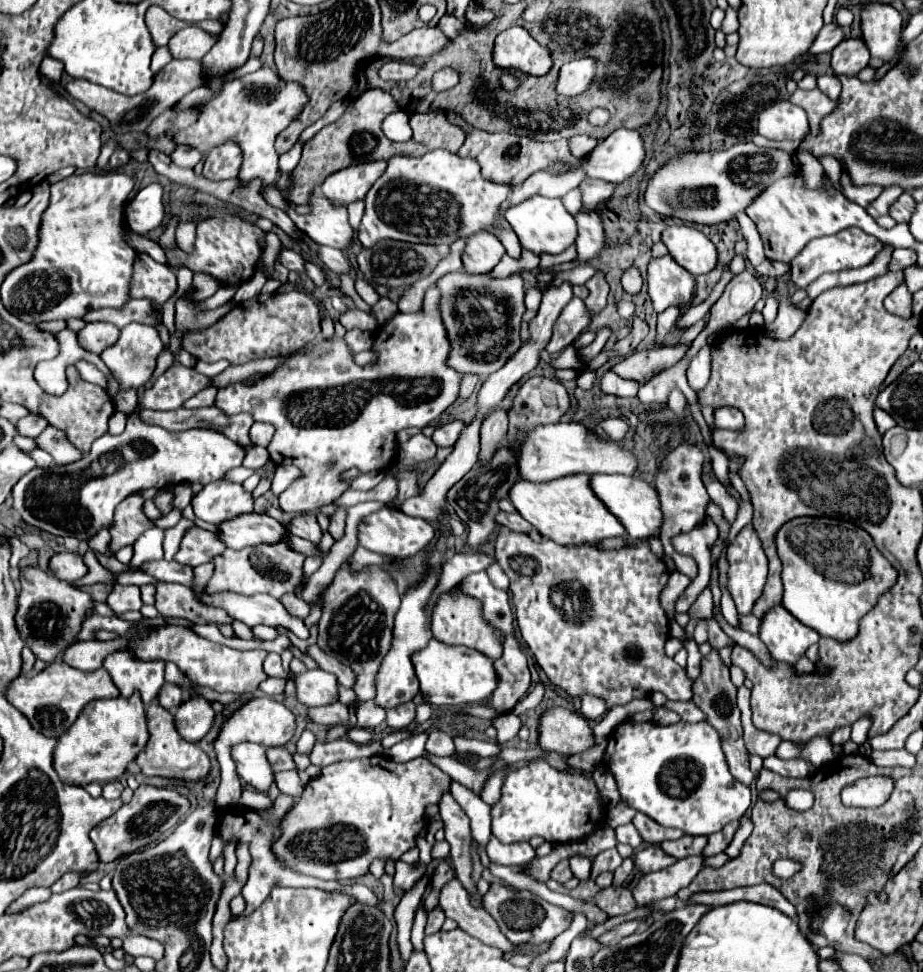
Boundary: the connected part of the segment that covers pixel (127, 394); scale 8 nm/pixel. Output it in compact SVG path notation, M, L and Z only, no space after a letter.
M119 388L119 392L113 396L115 408L123 414L131 414L137 408L137 390L135 388Z

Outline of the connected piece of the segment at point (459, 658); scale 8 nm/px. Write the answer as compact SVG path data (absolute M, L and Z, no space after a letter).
M431 640L427 648L421 648L419 652L415 652L415 656L411 656L411 662L421 682L421 694L425 702L435 706L459 706L459 704L483 702L493 694L497 686L493 660L471 648L463 648L463 646L451 648L439 640Z

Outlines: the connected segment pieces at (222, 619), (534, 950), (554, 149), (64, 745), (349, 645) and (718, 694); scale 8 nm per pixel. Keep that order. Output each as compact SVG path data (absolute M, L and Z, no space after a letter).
M157 584L155 608L161 616L179 616L189 618L195 624L233 624L235 620L223 610L215 606L207 606L199 600L199 596L183 586L183 584Z
M451 880L449 884L443 886L439 904L445 910L445 916L453 918L461 926L461 930L483 940L485 944L491 944L491 946L503 950L505 954L511 954L511 956L515 956L515 954L539 956L541 954L539 946L515 946L515 944L511 944L507 940L507 936L503 936L499 926L495 924L495 920L483 908L477 910L469 904L467 890L463 888L463 884L459 884L459 880Z
M467 128L467 140L465 144L459 148L457 152L459 156L471 156L479 162L481 172L487 180L491 182L501 182L501 184L511 184L517 186L523 180L527 180L531 174L547 168L547 164L555 162L555 160L567 160L567 162L575 162L575 158L569 152L567 140L555 140L555 142L537 142L533 138L523 138L523 136L515 136L509 132L503 134L489 134L483 130L475 130L475 128Z
M133 692L129 698L117 696L115 700L93 700L79 714L79 720L75 720L75 724L59 736L53 752L53 768L65 784L105 784L127 770L127 764L147 744L147 738L147 720L139 692Z
M343 564L341 570L337 570L331 586L323 592L323 602L325 608L319 620L317 646L323 648L323 652L333 654L339 662L353 668L357 676L357 682L353 684L357 702L373 700L375 674L391 646L393 618L401 602L397 584L377 568L371 568L361 574L351 574L347 570L347 564Z
M711 650L709 656L703 658L703 666L701 666L701 676L695 680L693 684L693 702L707 714L707 722L719 732L721 736L721 744L723 744L723 754L727 758L729 770L731 774L743 782L746 786L753 784L753 773L749 768L749 754L743 746L743 738L741 738L741 720L739 720L739 708L735 704L735 694L737 688L731 684L729 680L729 668L723 666L723 662L719 660L717 650Z

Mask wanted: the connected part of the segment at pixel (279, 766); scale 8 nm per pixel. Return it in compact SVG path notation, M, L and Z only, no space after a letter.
M269 748L267 750L267 760L271 760L271 770L273 772L295 770L295 764L291 760L291 754L285 748Z

